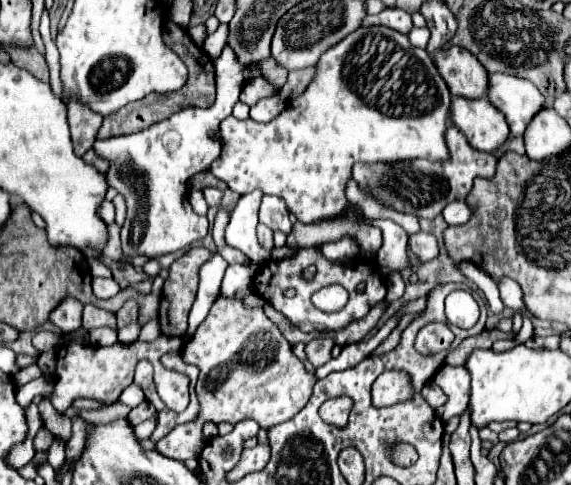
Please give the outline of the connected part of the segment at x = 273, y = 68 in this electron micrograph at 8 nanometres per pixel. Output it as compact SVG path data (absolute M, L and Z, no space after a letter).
M273 56L261 60L261 62L259 62L259 68L261 68L263 76L269 78L269 80L271 80L273 84L277 84L277 86L279 86L279 81L287 81L288 71L285 70L281 64L277 64L277 60L275 60Z

